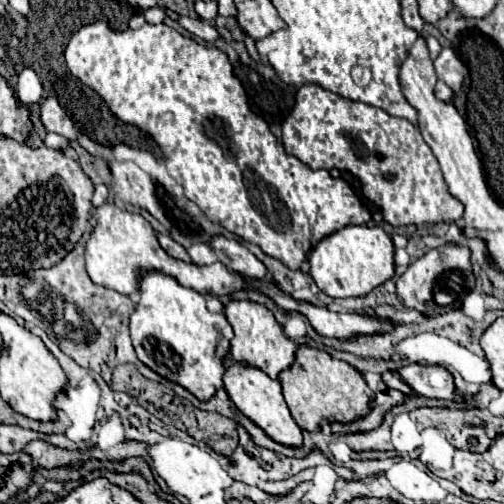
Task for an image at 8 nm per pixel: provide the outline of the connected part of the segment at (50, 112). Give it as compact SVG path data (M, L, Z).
M47 98L41 104L41 120L43 120L43 126L47 132L61 134L67 140L75 140L79 134L79 130L73 126L73 122L67 118L63 108L59 106L57 98Z

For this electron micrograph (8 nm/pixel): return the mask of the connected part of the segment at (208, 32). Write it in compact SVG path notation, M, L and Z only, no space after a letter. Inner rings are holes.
M181 16L181 18L179 18L179 24L181 24L187 32L191 32L191 34L195 34L195 36L203 38L205 42L215 42L215 40L219 38L217 28L215 28L215 26L211 26L211 24L207 24L207 22L203 22L203 20L199 20L199 18Z

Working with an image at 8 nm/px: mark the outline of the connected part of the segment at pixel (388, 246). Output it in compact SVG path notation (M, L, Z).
M351 224L317 242L307 254L307 266L311 278L327 296L363 296L393 276L393 242L391 236L379 226Z

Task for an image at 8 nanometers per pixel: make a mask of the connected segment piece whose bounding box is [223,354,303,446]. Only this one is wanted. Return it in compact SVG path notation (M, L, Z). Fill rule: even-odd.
M231 354L225 356L229 360L225 374L223 374L223 384L225 390L229 394L229 398L233 400L233 404L247 416L251 418L257 426L261 426L275 442L287 444L287 446L301 446L303 436L301 436L301 428L297 426L297 422L293 420L283 394L281 394L281 384L273 378L269 378L267 374L263 374L263 370L249 366L247 362L237 362L231 358Z

